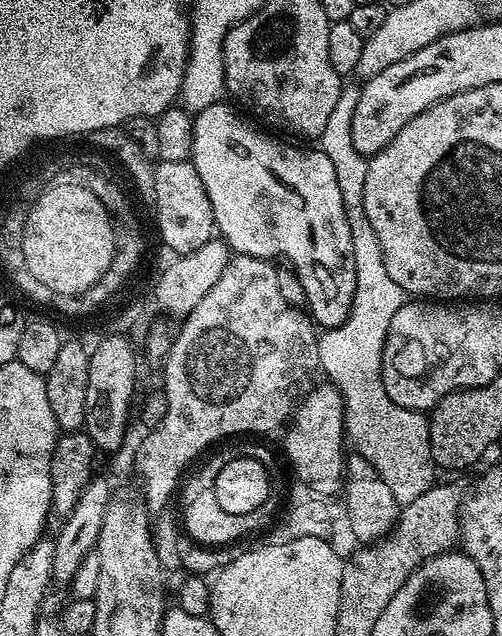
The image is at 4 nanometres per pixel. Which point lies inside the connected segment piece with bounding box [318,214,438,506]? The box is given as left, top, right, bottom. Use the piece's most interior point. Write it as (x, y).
(394, 439)

